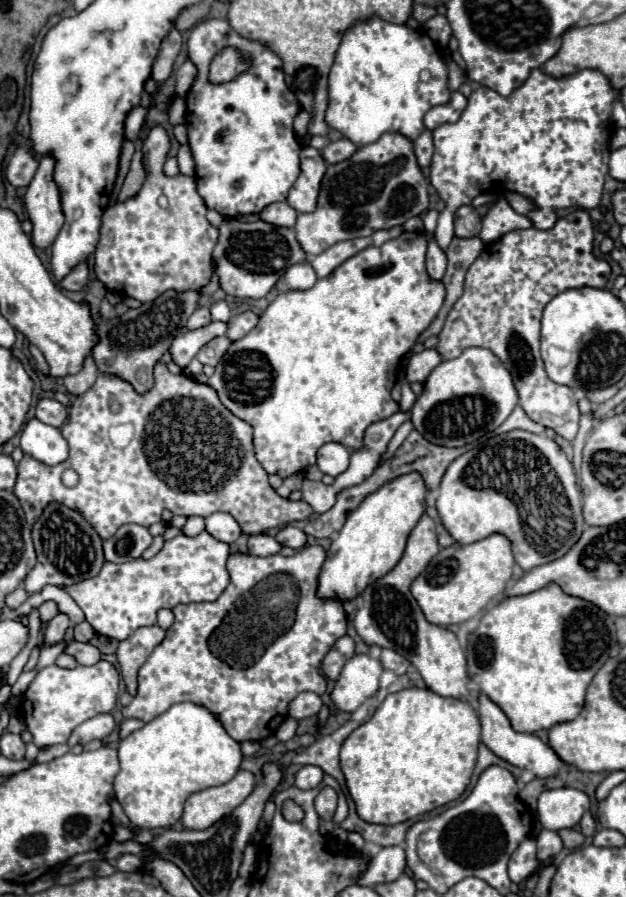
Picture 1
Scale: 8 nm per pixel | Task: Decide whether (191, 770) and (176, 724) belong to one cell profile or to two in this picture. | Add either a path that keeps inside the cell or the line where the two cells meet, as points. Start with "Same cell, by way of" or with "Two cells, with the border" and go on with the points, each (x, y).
Same cell, by way of (189, 747)

